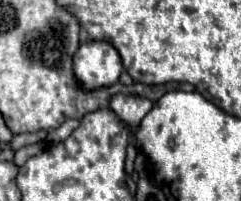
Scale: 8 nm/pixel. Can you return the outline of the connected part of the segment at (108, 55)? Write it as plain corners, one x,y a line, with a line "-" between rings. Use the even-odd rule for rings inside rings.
85,40
73,58
75,80
87,90
115,84
121,70
121,56
109,42

